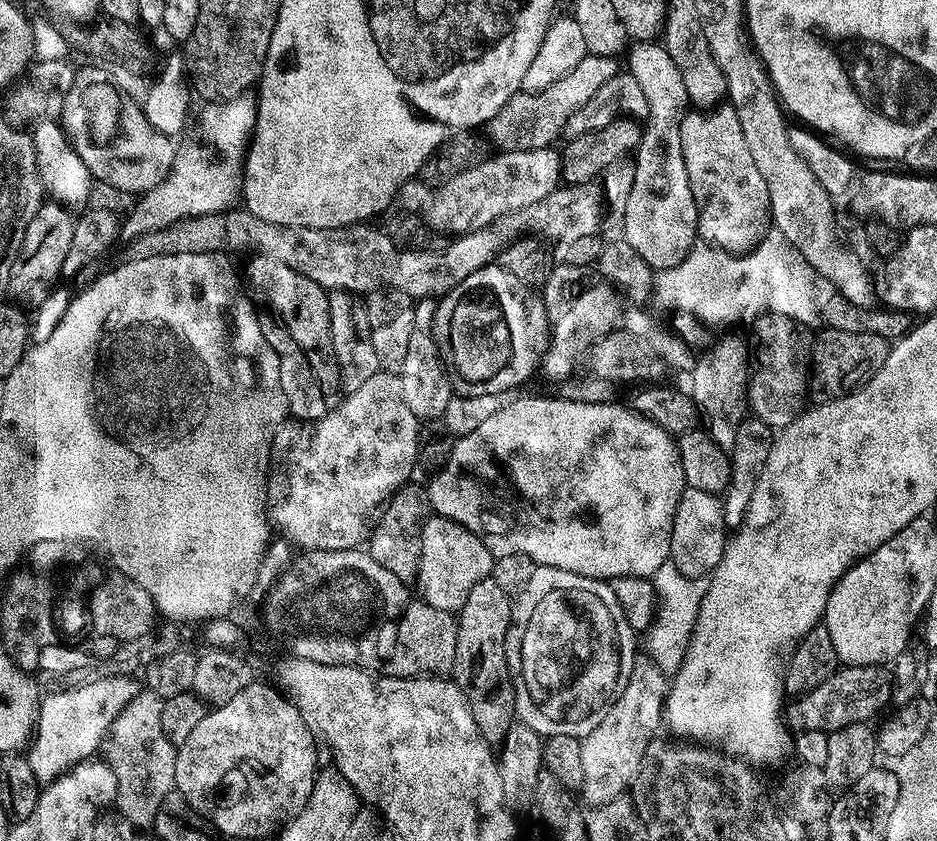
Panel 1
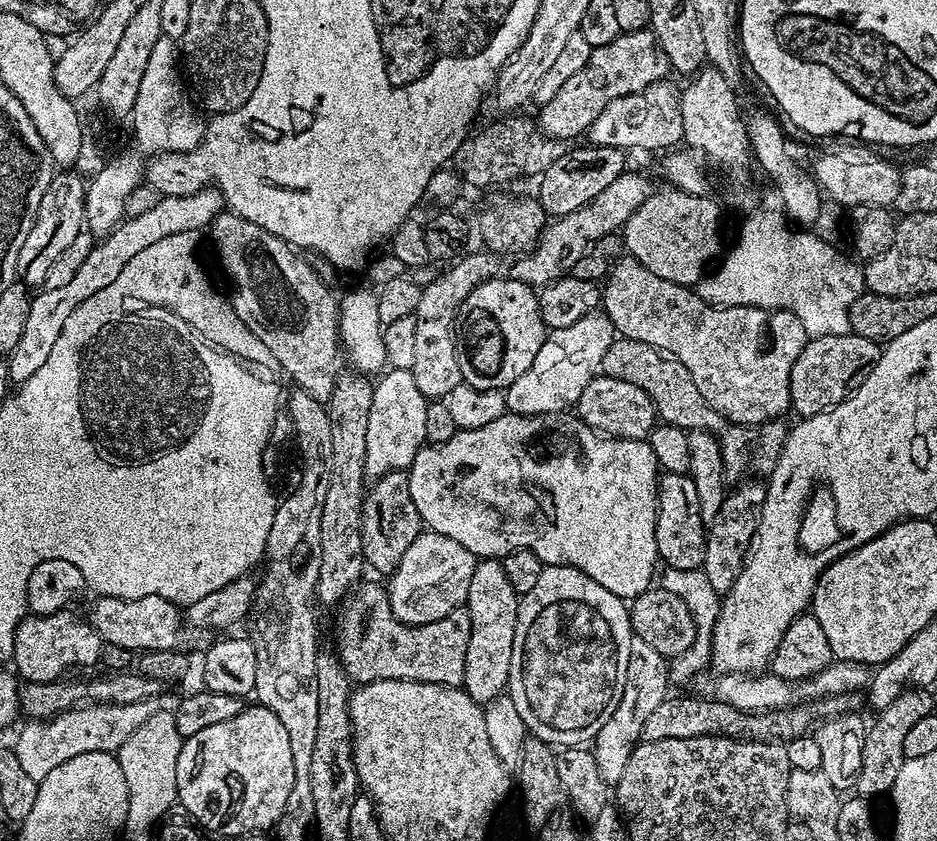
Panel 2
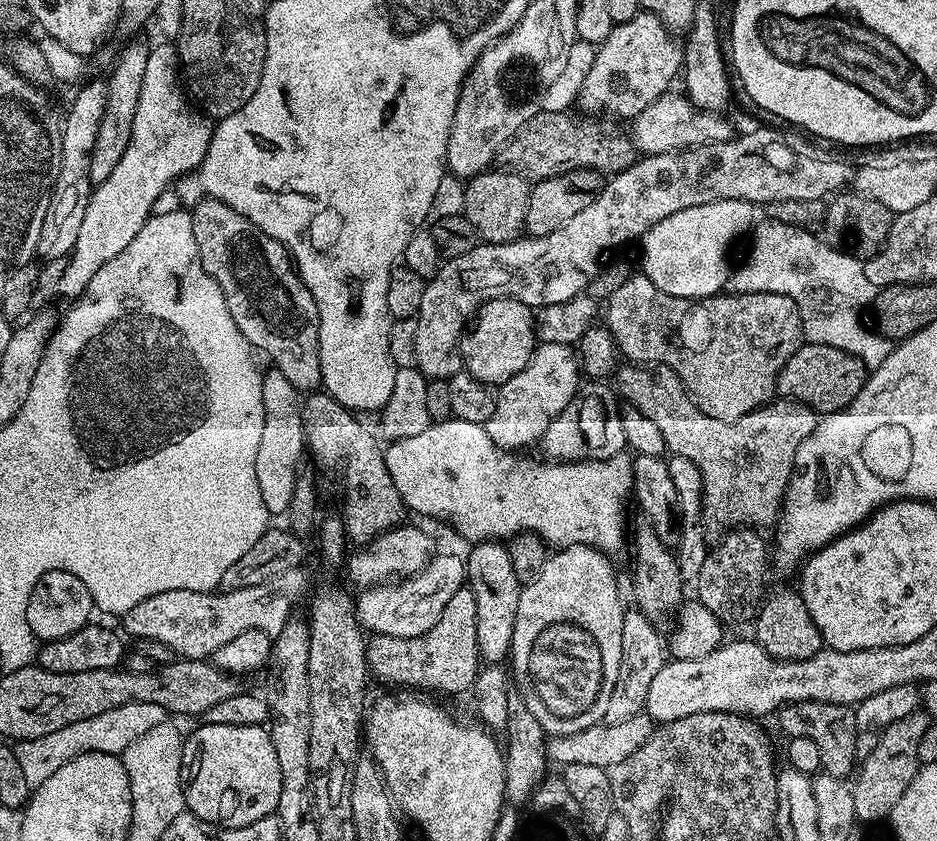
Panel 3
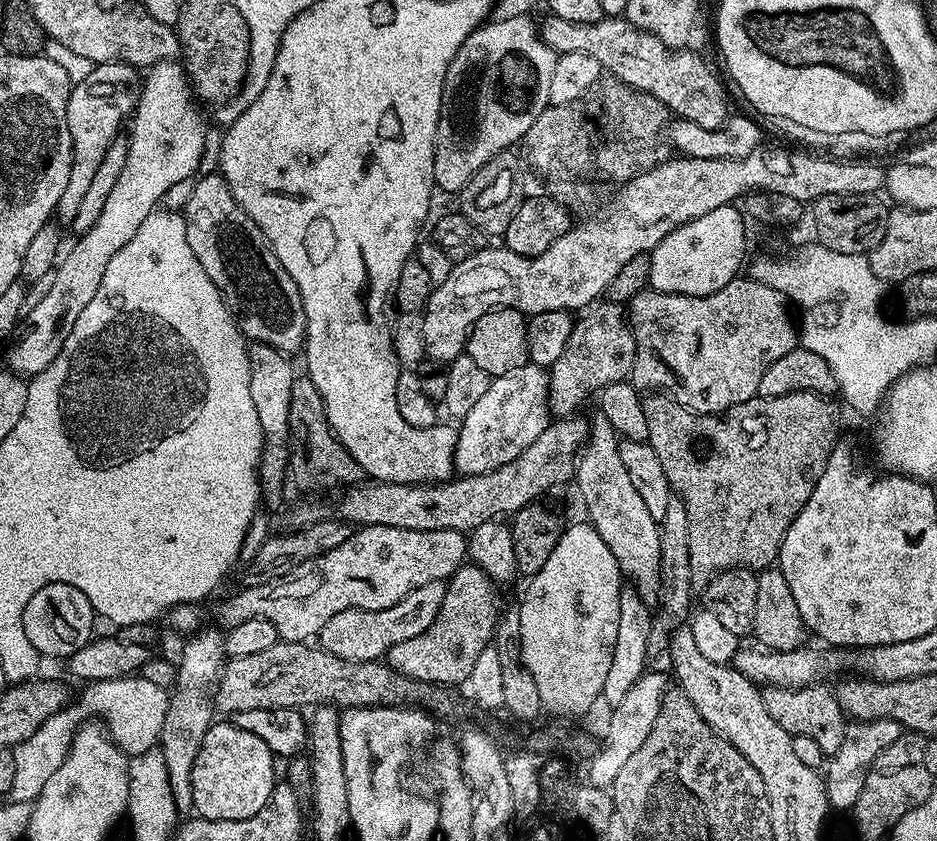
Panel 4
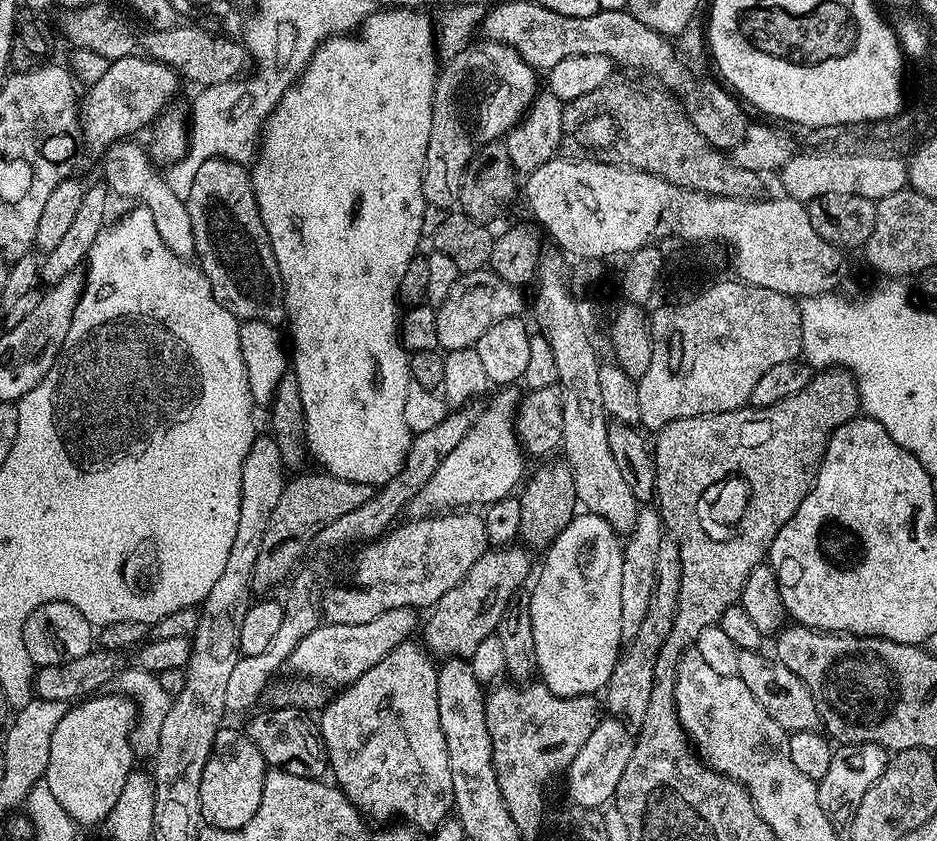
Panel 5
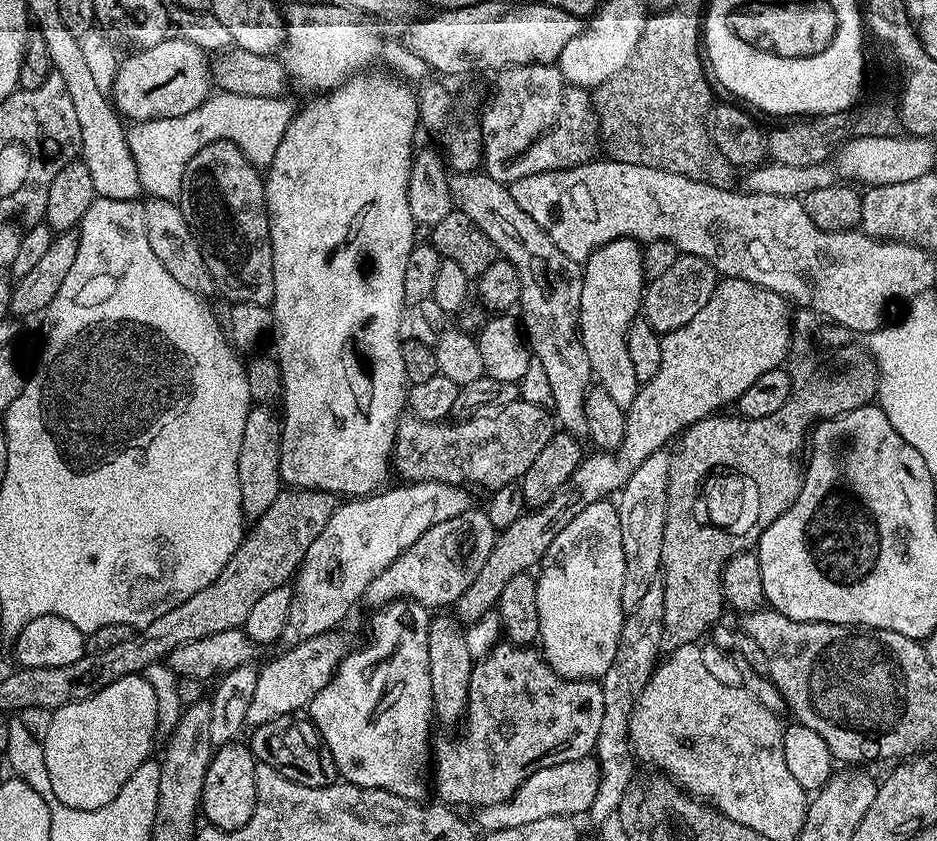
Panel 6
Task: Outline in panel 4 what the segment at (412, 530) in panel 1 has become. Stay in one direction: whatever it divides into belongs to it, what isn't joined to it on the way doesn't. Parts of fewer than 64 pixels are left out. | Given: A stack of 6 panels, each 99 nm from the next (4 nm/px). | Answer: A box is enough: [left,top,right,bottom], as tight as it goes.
[288,374,362,494]

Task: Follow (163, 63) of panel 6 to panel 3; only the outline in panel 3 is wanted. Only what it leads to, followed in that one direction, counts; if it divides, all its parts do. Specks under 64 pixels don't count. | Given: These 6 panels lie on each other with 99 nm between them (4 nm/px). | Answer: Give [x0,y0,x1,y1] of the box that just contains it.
[35,79,107,261]

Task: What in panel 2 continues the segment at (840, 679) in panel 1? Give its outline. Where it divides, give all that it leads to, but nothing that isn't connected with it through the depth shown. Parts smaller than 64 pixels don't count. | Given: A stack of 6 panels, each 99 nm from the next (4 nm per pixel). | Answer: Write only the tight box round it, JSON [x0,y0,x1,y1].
[643,690,862,742]

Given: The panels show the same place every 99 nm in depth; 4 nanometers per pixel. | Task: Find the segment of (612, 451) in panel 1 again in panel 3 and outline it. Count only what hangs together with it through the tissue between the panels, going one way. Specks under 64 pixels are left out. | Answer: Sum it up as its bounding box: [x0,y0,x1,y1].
[383,419,633,554]

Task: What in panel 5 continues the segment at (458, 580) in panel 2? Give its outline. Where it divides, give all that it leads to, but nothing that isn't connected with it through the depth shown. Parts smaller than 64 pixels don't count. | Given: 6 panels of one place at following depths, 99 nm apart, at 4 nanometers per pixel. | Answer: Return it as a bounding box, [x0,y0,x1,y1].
[287,608,417,686]

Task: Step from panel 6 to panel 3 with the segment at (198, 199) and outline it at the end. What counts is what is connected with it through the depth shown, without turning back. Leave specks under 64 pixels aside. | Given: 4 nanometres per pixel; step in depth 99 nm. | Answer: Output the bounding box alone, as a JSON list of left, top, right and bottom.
[191,198,322,394]

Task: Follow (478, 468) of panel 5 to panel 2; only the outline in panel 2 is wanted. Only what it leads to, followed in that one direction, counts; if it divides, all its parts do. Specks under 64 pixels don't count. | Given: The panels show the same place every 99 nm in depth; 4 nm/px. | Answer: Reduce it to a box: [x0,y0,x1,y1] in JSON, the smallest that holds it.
[506,310,617,416]

